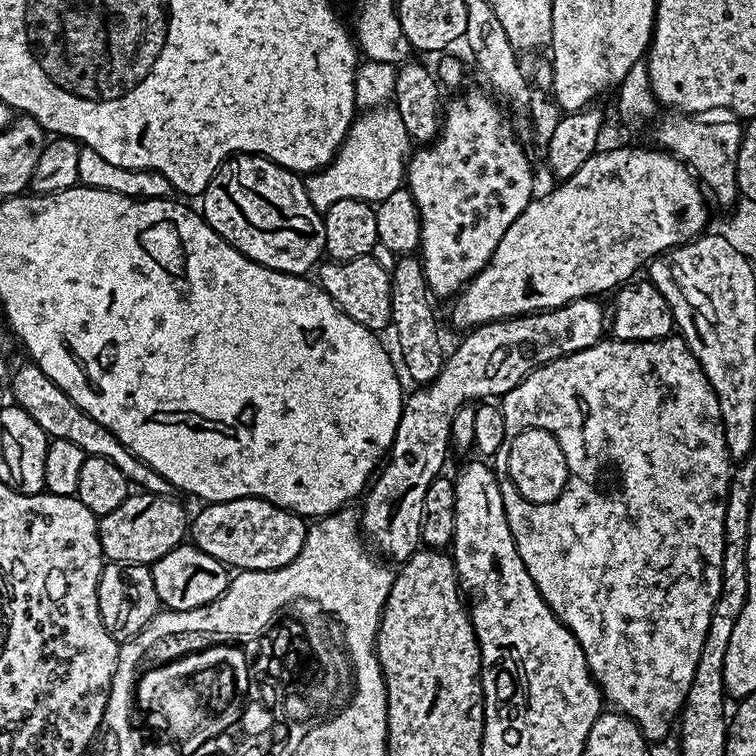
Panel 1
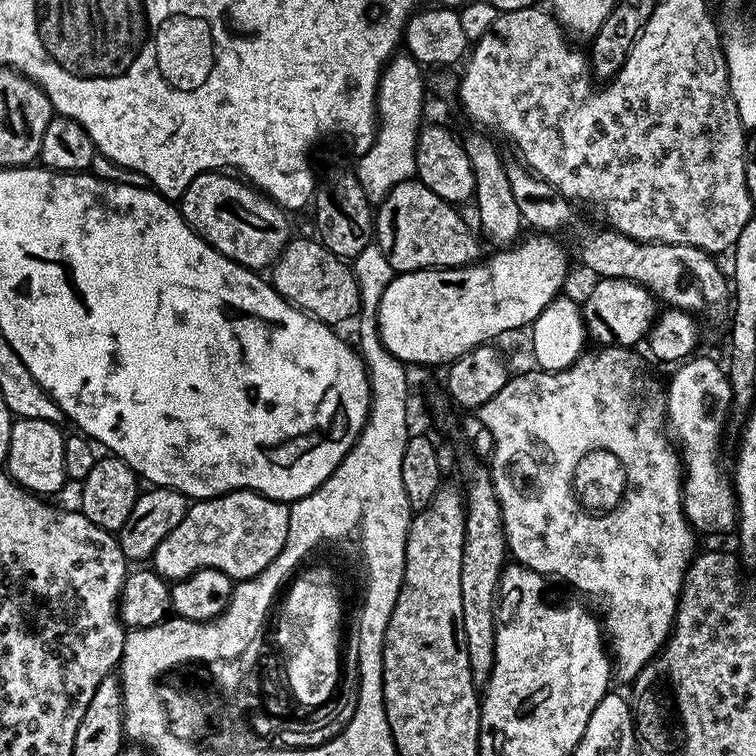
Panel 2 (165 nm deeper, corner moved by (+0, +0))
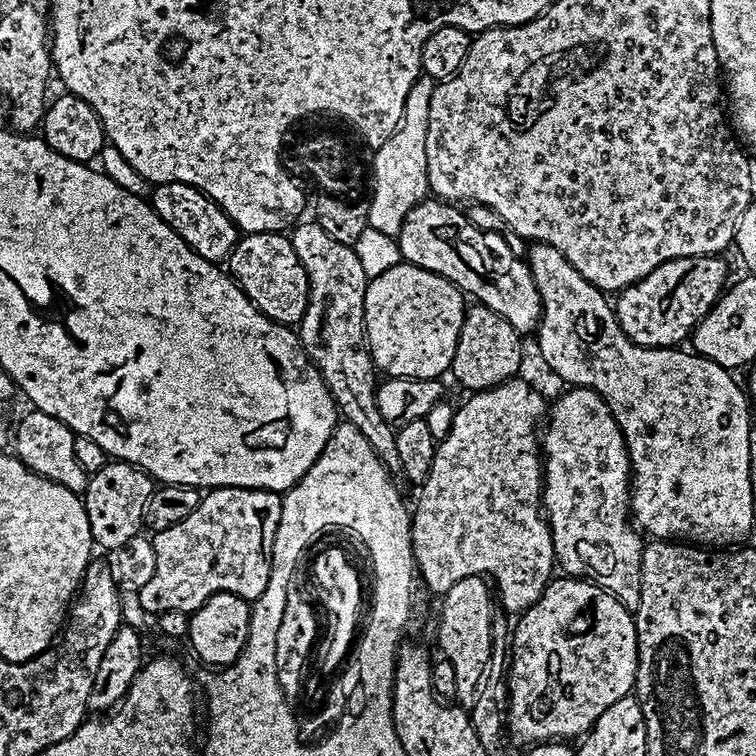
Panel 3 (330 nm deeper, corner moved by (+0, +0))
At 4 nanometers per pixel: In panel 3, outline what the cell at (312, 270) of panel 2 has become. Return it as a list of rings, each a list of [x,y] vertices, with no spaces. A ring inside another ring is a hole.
[[[256,232],[243,235],[233,248],[227,269],[260,312],[280,324],[299,325],[308,309],[308,271],[298,261],[285,233]]]

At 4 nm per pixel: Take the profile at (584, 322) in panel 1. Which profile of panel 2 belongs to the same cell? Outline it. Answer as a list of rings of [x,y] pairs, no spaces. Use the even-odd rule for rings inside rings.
[[[600,278],[592,293],[582,300],[584,325],[587,335],[600,346],[632,348],[652,331],[658,315],[658,301],[647,288],[622,278]]]

